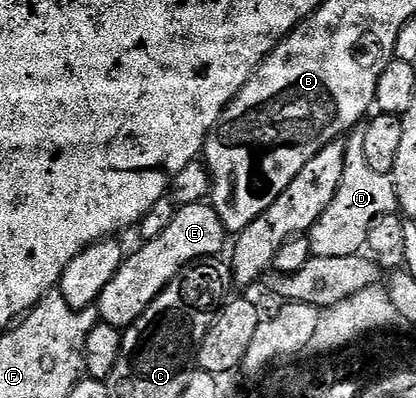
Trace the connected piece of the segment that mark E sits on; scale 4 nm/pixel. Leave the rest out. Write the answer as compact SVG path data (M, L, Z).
M199 202L177 209L174 220L166 224L166 228L157 238L144 242L141 250L136 250L125 257L124 262L118 268L114 280L106 284L106 288L100 294L99 308L100 321L127 328L146 312L146 308L159 296L162 288L174 280L174 276L185 266L195 263L197 260L207 260L219 255L224 246L226 231L218 212L211 204Z

